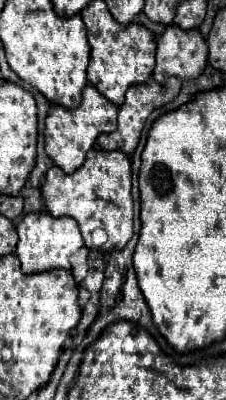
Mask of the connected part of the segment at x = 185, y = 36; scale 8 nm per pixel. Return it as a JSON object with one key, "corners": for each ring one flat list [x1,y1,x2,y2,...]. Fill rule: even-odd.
{"corners":[[167,25,157,39,157,63,153,79,165,83,169,77,191,81,201,75,207,63,207,43,199,29,179,29]]}

